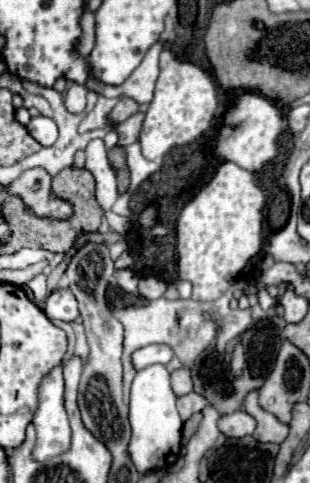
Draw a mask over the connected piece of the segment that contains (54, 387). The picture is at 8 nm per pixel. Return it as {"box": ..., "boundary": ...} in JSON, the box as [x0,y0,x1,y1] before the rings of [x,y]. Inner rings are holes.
{"box":[33,367,71,461],"boundary":[[[55,367],[41,383],[39,407],[33,415],[33,425],[37,429],[35,459],[43,461],[67,449],[71,439],[71,429],[69,429],[65,407],[63,407],[61,367]]]}

